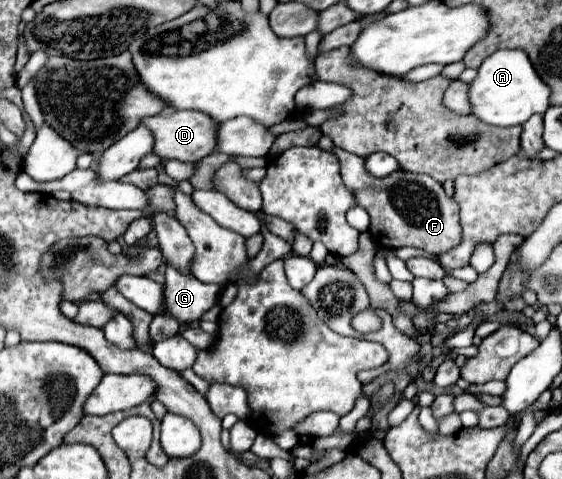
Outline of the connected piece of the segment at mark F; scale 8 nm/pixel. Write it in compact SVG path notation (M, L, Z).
M343 149L333 151L341 161L341 177L345 187L355 195L357 205L361 205L369 217L369 233L371 239L381 247L427 247L423 251L431 251L439 255L461 241L461 225L459 225L459 205L453 197L443 191L443 185L427 175L395 171L387 177L373 177L365 169L365 159Z

